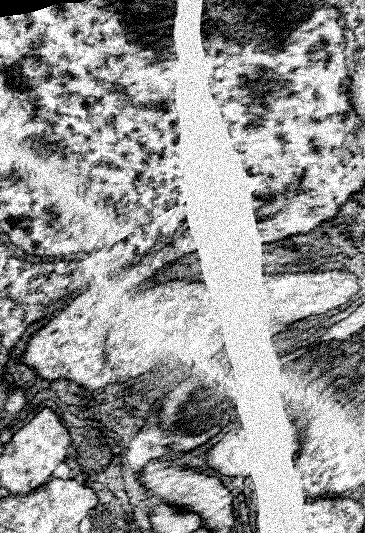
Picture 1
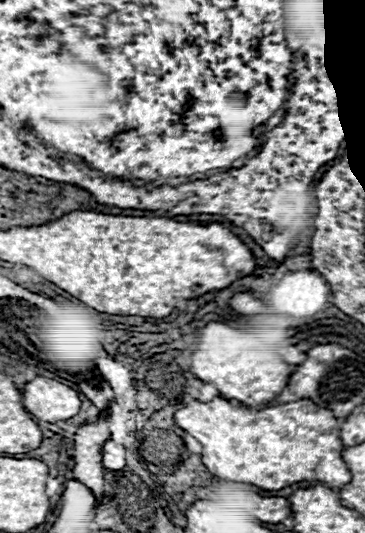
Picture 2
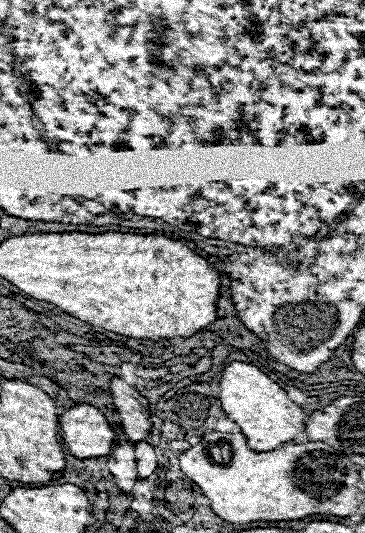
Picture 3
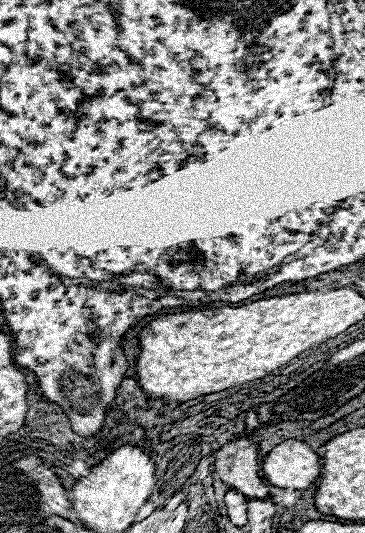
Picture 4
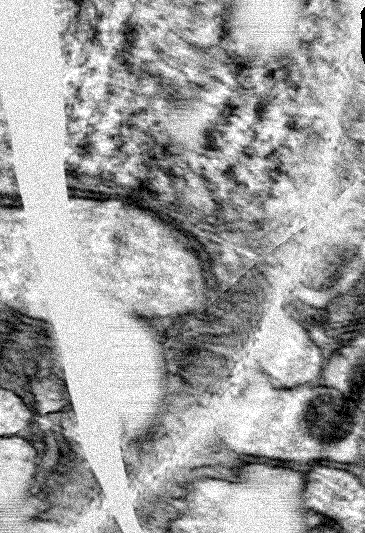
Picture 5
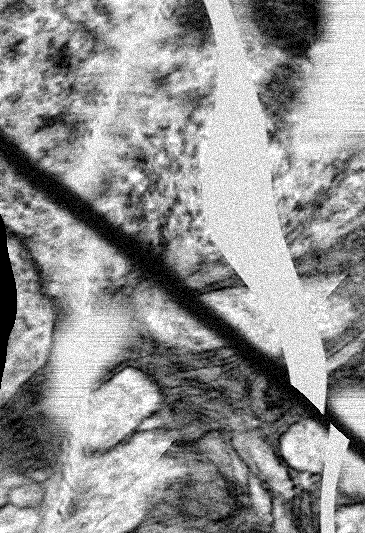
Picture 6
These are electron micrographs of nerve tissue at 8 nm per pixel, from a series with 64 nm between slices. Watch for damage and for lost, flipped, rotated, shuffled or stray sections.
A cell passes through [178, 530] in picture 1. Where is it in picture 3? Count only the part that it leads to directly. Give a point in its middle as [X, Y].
[146, 460]

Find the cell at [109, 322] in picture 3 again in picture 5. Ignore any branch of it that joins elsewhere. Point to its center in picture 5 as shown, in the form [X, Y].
[109, 256]

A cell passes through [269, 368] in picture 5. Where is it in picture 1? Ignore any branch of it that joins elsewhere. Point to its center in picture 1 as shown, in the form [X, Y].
[32, 455]

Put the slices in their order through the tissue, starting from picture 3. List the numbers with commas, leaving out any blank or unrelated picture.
3, 5, 4, 6, 1, 2

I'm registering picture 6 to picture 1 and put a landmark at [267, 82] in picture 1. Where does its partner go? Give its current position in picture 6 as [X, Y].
[289, 85]

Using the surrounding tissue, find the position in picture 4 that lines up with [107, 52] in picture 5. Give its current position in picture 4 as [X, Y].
[220, 86]

